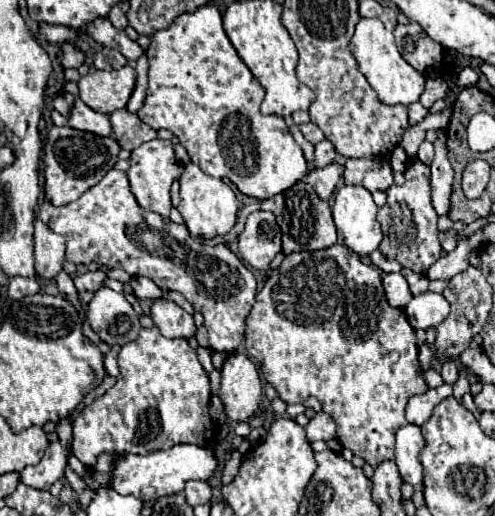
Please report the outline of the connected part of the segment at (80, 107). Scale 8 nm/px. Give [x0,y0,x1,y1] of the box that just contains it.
[64,82,112,136]

